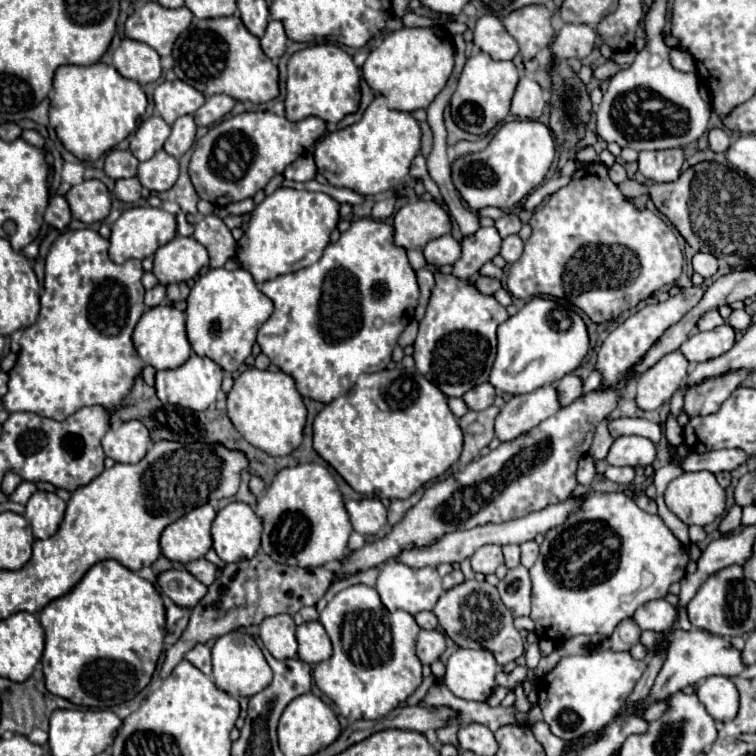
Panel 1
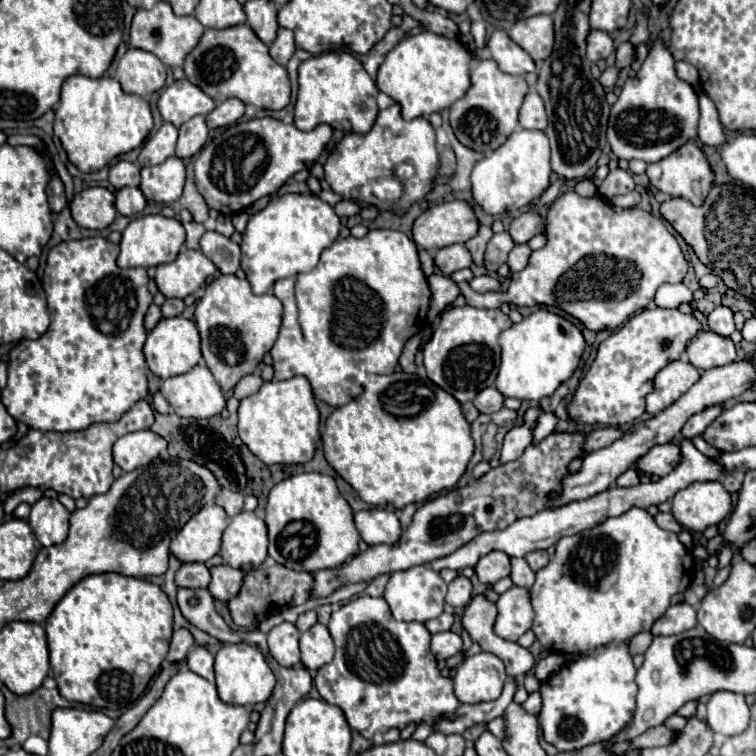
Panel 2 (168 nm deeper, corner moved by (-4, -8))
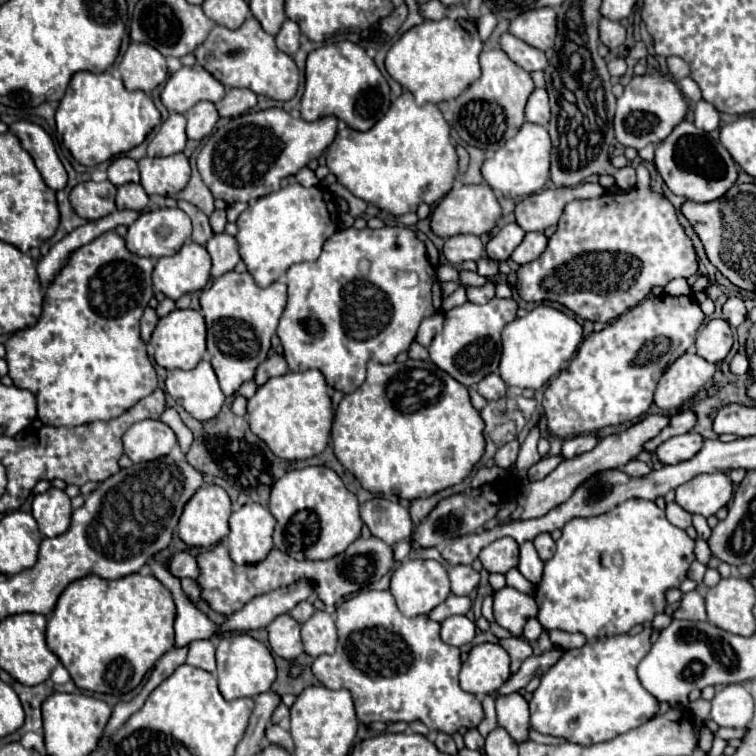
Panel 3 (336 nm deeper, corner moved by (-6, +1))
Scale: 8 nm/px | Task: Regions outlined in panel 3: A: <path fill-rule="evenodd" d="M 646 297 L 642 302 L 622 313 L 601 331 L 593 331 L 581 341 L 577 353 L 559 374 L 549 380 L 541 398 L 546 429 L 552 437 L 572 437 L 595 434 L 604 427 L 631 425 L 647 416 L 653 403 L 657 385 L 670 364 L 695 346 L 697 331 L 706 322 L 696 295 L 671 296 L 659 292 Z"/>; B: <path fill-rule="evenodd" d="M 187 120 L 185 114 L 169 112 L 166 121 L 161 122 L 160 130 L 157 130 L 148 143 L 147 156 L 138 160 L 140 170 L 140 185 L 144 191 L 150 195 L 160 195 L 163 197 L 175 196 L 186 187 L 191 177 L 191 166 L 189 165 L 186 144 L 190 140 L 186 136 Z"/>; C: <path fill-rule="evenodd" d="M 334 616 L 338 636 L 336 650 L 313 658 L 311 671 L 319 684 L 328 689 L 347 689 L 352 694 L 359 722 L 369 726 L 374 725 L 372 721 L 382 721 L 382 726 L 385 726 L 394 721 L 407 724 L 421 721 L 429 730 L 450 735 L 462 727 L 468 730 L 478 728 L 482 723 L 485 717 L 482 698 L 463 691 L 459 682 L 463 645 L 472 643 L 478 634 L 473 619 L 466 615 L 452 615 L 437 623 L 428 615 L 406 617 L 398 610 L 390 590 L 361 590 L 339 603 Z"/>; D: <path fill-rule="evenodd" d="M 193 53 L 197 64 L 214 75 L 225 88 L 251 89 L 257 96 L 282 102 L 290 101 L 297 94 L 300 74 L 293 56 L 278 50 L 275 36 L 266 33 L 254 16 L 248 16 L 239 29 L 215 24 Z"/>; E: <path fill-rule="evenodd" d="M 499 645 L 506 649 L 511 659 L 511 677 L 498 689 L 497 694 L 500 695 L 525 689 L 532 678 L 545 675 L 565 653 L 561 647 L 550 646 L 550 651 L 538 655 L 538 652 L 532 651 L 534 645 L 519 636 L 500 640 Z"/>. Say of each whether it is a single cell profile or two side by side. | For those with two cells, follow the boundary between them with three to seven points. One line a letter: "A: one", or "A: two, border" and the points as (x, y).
A: one
B: two, border (185, 152), (174, 152), (167, 156), (146, 156)
C: two, border (441, 623), (440, 637), (448, 644), (461, 649)
D: one
E: two, border (534, 652), (521, 663), (511, 675)

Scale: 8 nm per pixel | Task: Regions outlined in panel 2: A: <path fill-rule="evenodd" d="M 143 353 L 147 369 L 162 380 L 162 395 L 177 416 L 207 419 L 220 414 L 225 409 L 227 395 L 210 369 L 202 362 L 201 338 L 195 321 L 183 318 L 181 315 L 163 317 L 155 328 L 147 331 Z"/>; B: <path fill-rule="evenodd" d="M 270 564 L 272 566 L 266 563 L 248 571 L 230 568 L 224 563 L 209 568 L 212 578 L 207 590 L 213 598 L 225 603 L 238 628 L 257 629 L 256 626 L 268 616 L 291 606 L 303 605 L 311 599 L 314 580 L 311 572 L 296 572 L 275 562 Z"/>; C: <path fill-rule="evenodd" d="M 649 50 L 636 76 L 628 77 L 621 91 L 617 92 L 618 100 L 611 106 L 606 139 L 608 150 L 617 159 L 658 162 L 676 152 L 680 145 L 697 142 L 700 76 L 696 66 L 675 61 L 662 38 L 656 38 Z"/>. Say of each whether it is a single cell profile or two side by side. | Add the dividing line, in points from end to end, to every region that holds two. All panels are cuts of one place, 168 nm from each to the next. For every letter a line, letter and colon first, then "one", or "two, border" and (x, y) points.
A: two, border (201, 362), (184, 373), (165, 377), (162, 380)
B: two, border (243, 571), (239, 589), (225, 603)
C: two, border (675, 61), (675, 73), (697, 88)

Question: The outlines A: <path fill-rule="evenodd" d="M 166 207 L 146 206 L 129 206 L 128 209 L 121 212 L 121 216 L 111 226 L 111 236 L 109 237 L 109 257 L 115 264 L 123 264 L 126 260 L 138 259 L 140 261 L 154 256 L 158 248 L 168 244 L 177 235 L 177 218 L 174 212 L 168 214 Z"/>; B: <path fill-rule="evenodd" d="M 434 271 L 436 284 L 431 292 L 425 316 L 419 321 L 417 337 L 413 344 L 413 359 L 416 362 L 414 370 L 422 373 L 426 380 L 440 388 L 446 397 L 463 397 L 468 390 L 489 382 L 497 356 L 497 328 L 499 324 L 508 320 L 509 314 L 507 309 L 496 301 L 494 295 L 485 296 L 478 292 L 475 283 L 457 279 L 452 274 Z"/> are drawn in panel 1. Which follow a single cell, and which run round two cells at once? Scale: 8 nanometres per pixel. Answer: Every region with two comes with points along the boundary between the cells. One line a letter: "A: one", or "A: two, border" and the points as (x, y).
A: one
B: one

